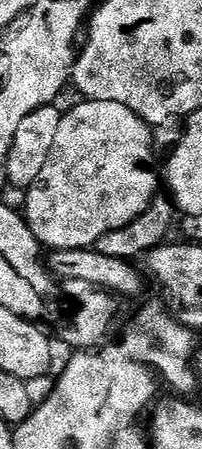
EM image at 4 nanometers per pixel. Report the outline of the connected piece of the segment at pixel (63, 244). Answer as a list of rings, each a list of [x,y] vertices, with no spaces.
[[[89,99],[79,102],[79,105],[73,107],[69,112],[64,111],[59,122],[58,131],[55,132],[54,143],[51,146],[50,155],[43,164],[43,169],[39,172],[36,180],[26,189],[25,206],[23,205],[23,213],[28,227],[35,235],[37,242],[42,247],[49,250],[83,250],[90,249],[96,245],[100,236],[106,235],[107,232],[115,232],[119,228],[123,228],[127,224],[131,224],[131,220],[135,220],[135,216],[139,216],[148,206],[155,201],[159,194],[159,174],[152,170],[149,165],[153,162],[153,134],[149,123],[144,122],[135,112],[131,112],[131,108],[126,108],[124,104],[115,104],[115,100],[91,101]]]

